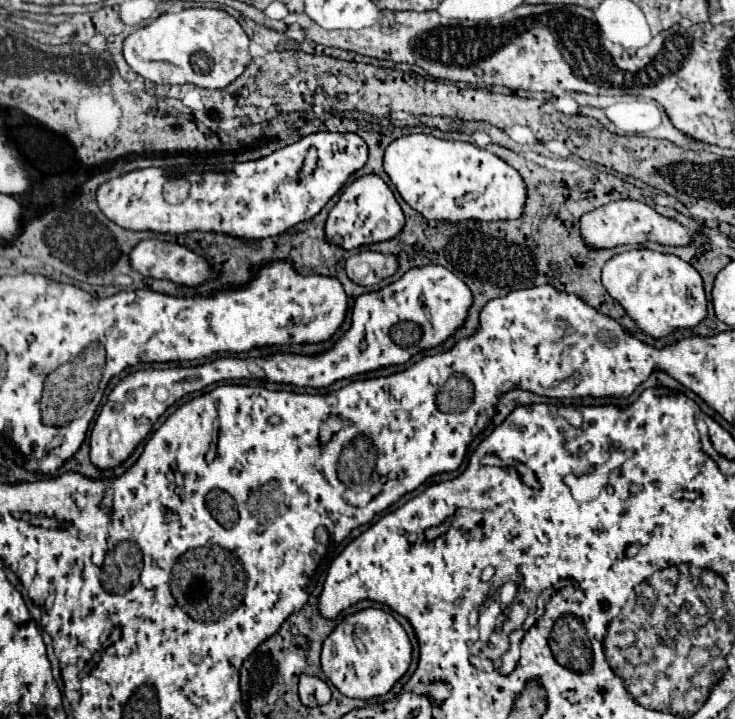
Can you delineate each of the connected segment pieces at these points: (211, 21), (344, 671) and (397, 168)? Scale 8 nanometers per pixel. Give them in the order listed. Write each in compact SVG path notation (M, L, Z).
M184 9L180 13L164 13L144 29L134 31L124 41L124 59L126 63L144 79L152 83L192 83L204 89L224 89L228 83L238 79L248 67L250 39L240 27L240 23L220 9Z
M382 609L348 615L324 641L320 663L326 677L346 697L372 699L386 695L412 663L412 643L404 627Z
M424 133L400 137L392 141L384 151L384 171L388 173L394 187L400 189L398 193L406 195L402 199L408 201L408 204L418 213L422 213L426 219L440 219L440 221L452 221L452 223L468 221L468 219L512 221L512 219L520 219L524 213L524 199L528 189L522 175L514 167L504 163L500 157L496 157L494 153L480 149L472 143L442 141L442 139L436 139L434 135L424 135Z

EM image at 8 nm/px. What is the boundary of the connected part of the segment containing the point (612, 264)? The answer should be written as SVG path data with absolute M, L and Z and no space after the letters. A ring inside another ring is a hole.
M630 249L614 255L602 269L602 285L624 307L636 327L652 339L664 339L676 329L692 329L708 315L700 273L674 255L650 249Z

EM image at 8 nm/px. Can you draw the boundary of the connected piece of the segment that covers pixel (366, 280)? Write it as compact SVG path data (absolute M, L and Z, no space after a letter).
M360 251L346 259L346 275L356 285L376 285L396 271L398 263L392 255L376 251Z

